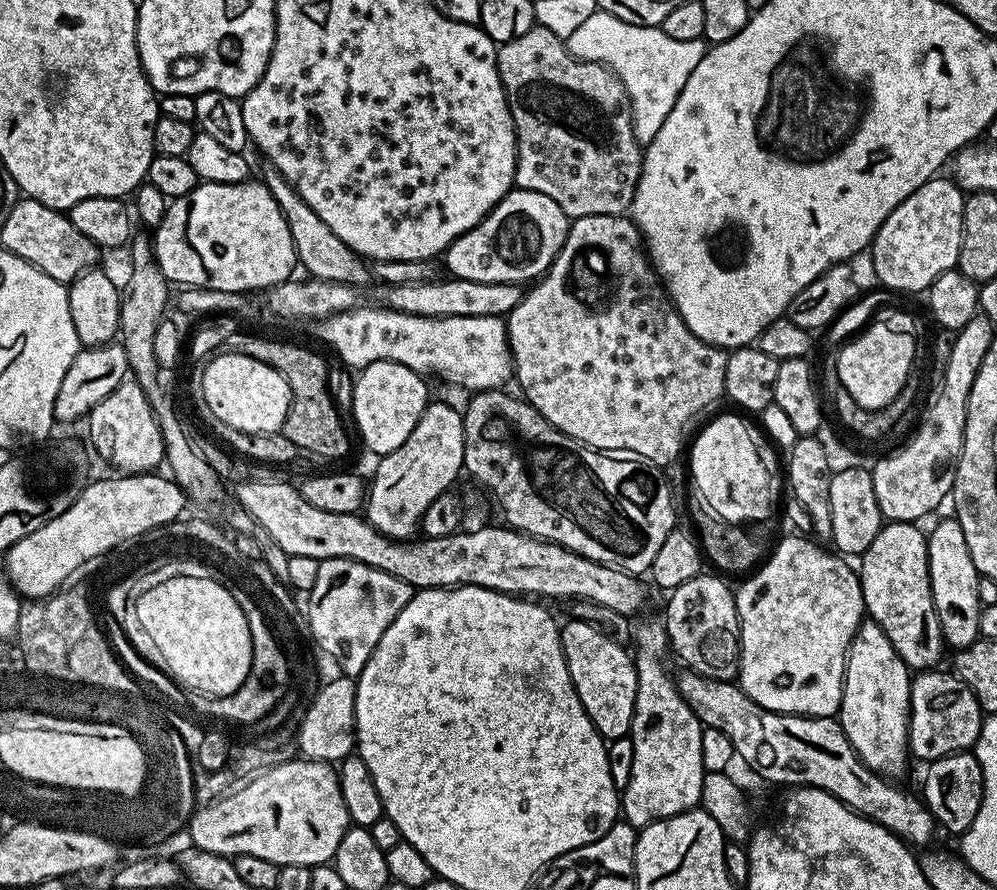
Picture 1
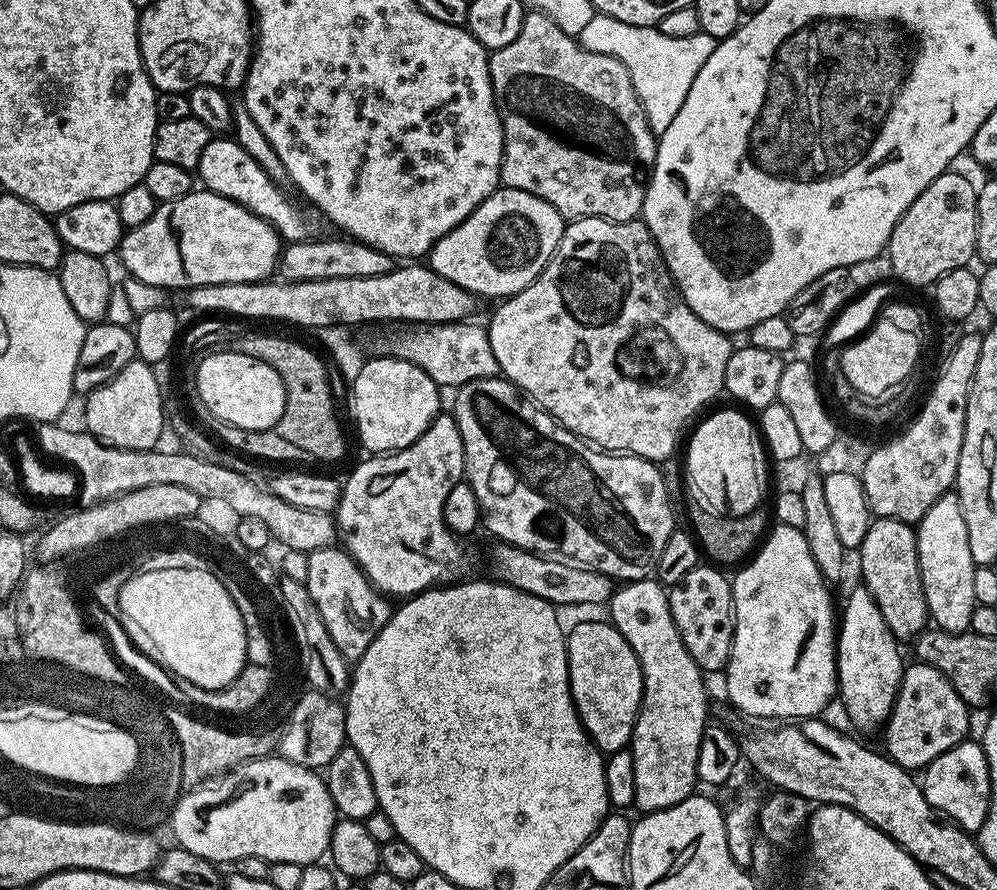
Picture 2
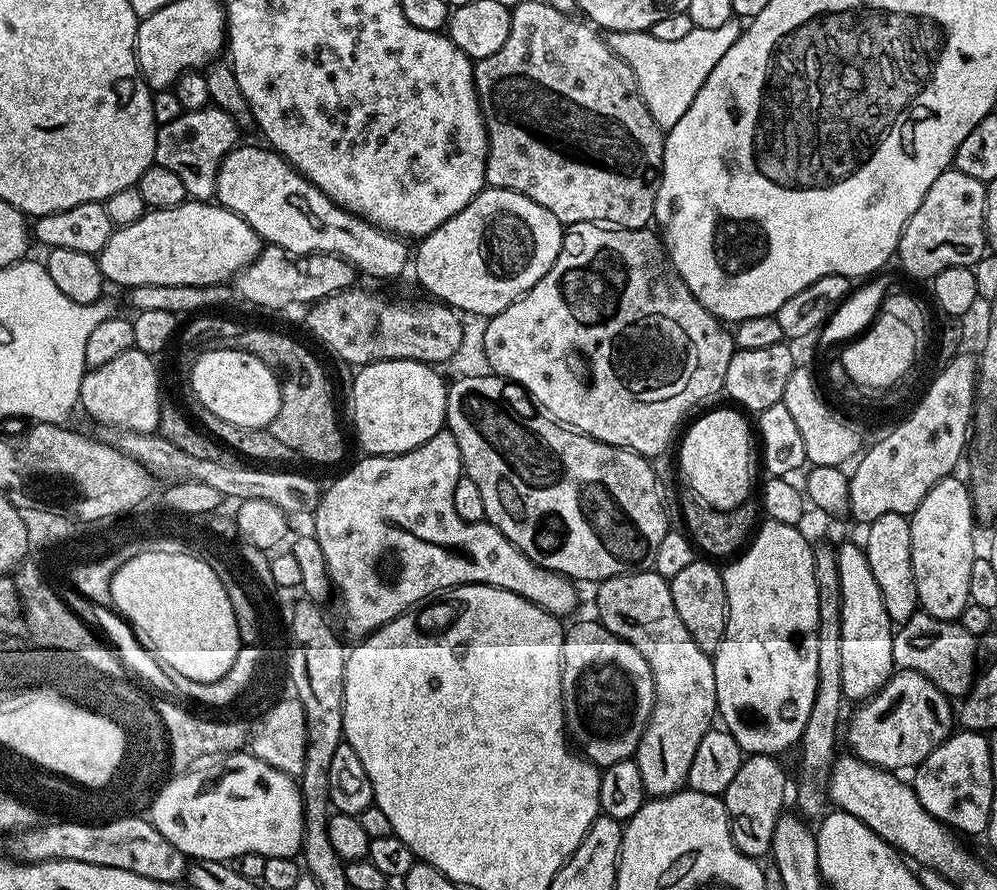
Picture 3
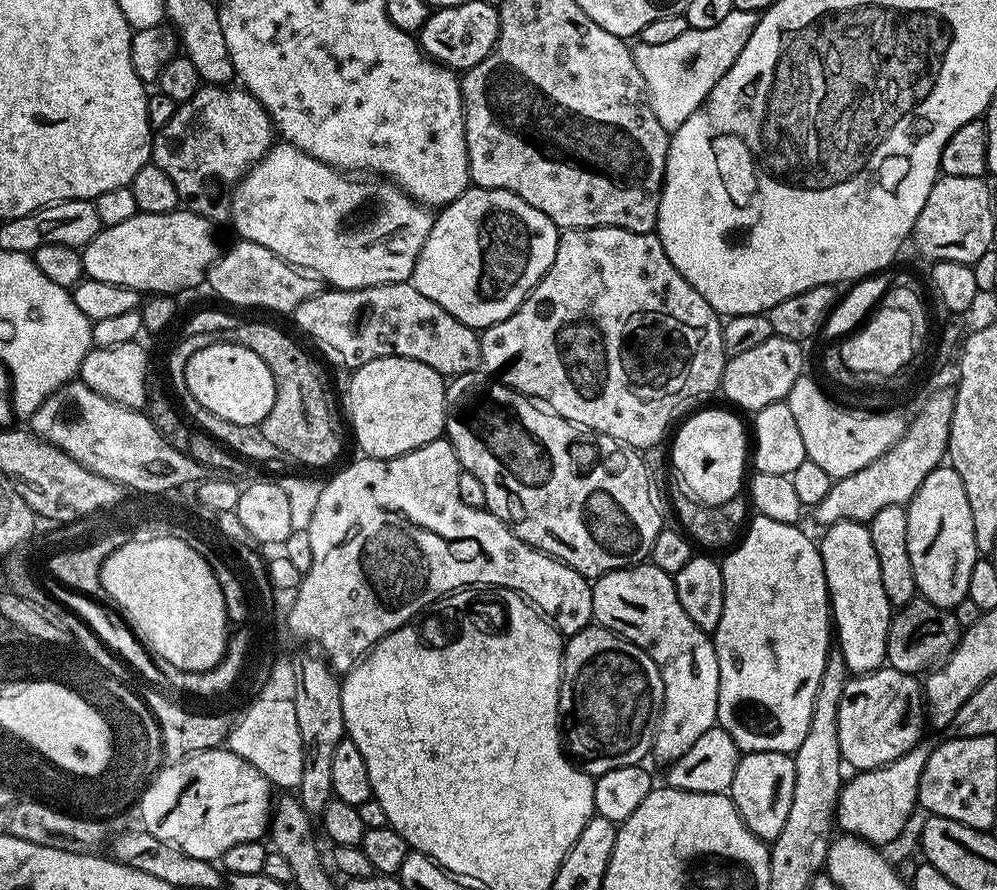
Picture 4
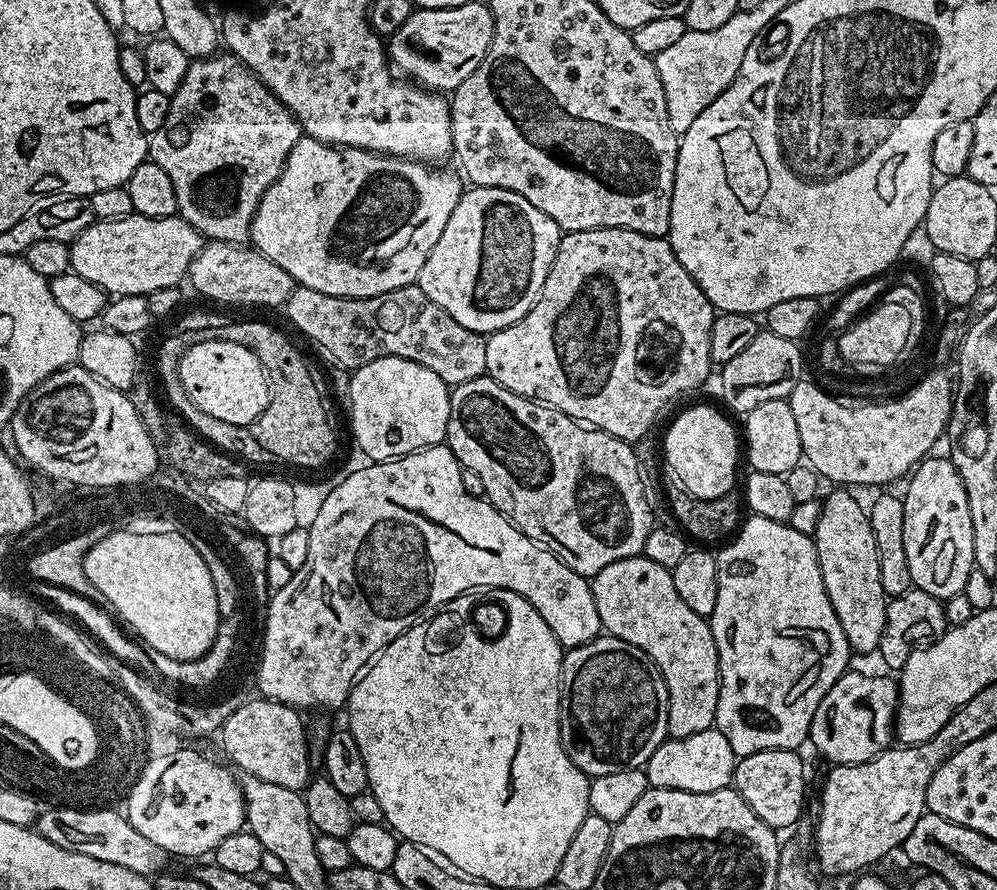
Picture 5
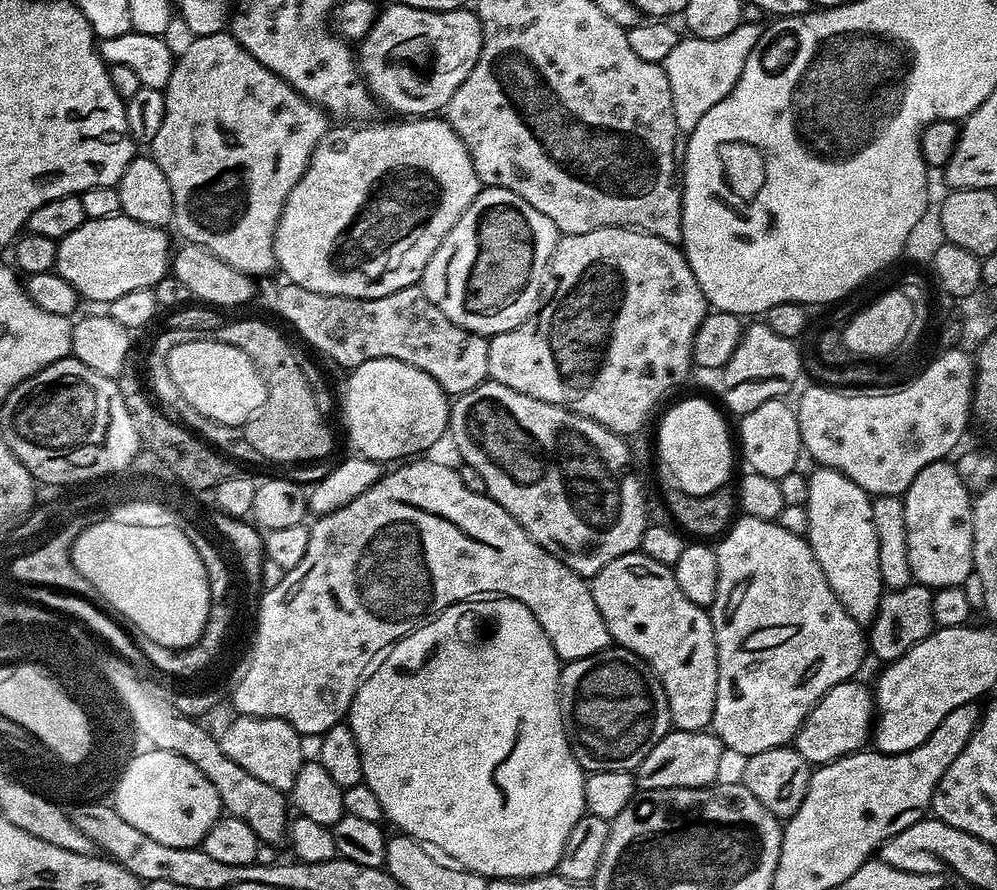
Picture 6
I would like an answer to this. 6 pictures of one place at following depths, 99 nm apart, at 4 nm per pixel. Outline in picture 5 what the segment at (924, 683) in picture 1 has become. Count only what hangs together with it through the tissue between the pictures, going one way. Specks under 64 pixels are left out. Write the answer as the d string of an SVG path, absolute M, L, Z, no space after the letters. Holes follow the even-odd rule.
M849 670L826 690L810 722L808 740L829 761L829 765L870 762L894 740L896 705L900 703L897 681L888 676L871 676L868 672Z

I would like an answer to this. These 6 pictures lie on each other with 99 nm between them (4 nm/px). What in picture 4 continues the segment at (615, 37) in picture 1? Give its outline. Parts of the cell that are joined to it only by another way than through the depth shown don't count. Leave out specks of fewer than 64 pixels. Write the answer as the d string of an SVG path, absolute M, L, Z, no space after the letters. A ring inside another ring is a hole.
M733 8L718 26L710 26L706 30L688 27L670 42L661 42L658 46L641 44L631 45L632 57L638 66L638 74L642 74L644 85L648 91L648 101L654 110L654 116L668 133L674 133L699 110L707 100L710 90L734 66L734 58L742 54L742 46L750 42L750 34L756 29L757 13L750 10Z

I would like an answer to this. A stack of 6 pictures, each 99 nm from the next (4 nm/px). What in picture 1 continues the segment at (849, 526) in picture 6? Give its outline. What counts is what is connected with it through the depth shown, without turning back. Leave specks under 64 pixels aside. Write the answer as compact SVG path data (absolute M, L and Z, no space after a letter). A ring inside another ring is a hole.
M870 618L865 619L848 647L848 661L844 667L844 689L838 719L850 746L856 752L860 762L885 778L897 778L904 772L910 761L908 747L908 714L912 710L910 694L912 693L912 676L906 662L898 658L898 650L890 646L890 638Z

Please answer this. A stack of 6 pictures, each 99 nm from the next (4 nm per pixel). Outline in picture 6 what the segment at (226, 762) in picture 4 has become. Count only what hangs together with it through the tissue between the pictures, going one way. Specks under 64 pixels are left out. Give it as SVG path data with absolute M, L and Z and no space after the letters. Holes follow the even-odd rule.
M157 750L137 751L114 785L114 807L130 826L165 846L195 848L218 819L212 809L217 799L215 787L192 765L176 753Z

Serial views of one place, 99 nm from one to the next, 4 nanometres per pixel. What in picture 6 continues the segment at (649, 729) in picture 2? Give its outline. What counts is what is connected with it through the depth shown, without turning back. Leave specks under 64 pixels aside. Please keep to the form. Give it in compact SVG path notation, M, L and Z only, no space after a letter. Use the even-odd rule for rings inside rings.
M639 550L614 558L614 562L591 577L590 587L598 614L602 614L608 627L609 637L619 647L641 656L660 680L668 699L672 724L681 732L705 731L712 722L718 690L718 658L711 615L682 594L671 568L662 566L662 562L654 562L654 558L646 558Z

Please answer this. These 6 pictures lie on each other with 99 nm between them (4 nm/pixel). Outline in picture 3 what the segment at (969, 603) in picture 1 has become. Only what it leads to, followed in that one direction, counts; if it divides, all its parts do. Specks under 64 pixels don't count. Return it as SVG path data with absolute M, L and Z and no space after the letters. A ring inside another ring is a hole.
M947 476L933 486L908 522L920 608L939 620L959 621L962 610L970 603L970 566L974 566L978 555L976 540L972 537L972 494L969 485L958 477Z

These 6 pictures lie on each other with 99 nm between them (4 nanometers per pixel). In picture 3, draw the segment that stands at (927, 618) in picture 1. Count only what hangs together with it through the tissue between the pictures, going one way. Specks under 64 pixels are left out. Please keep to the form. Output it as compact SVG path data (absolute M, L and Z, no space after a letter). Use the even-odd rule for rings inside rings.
M882 514L882 518L867 525L868 537L862 540L864 553L870 562L870 571L874 573L874 579L877 580L878 586L882 590L882 602L886 606L886 614L893 622L909 620L920 608L918 586L914 582L914 566L910 554L910 526L908 522L909 517L902 514Z

